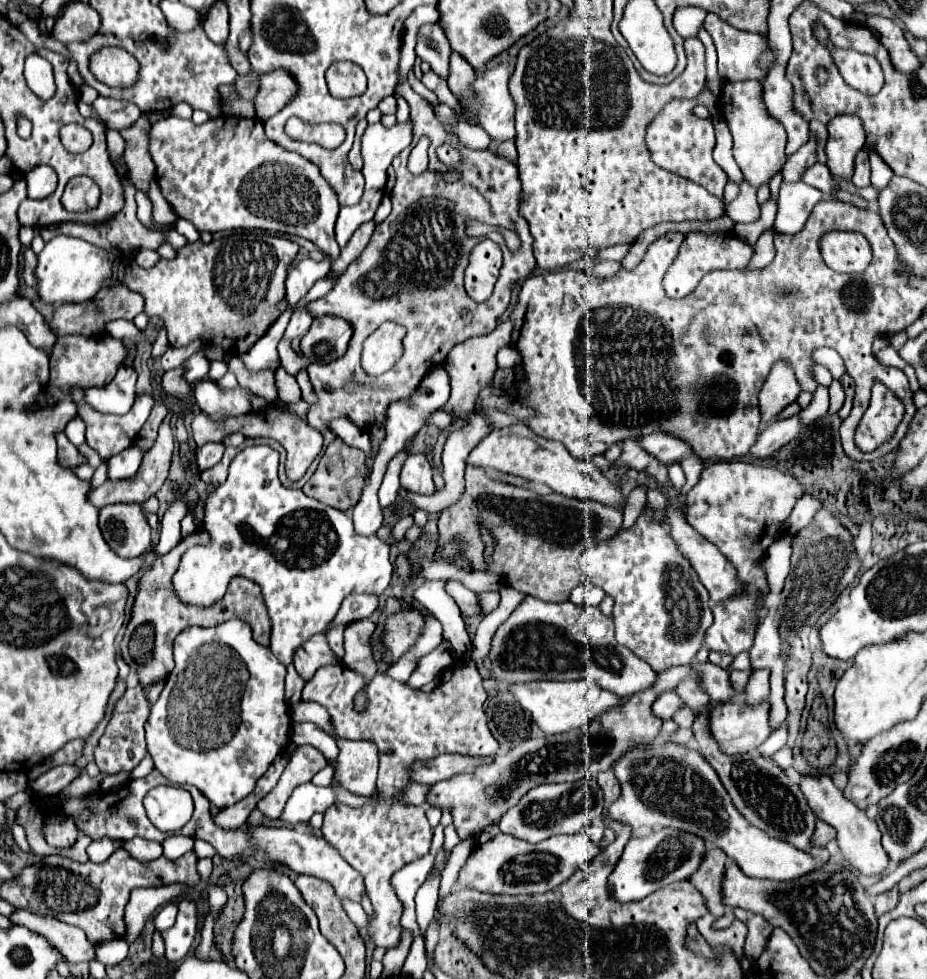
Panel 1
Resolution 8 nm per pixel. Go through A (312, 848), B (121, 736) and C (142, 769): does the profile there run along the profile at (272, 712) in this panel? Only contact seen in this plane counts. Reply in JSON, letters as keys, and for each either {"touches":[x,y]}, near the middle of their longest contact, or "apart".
{"A":{"touches":[200,791]},"B":{"touches":[144,730]},"C":{"touches":[152,760]}}

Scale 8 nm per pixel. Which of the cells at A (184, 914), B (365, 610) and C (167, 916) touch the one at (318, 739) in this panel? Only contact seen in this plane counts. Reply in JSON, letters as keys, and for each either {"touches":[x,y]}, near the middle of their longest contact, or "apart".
{"A":"apart","B":"apart","C":"apart"}

